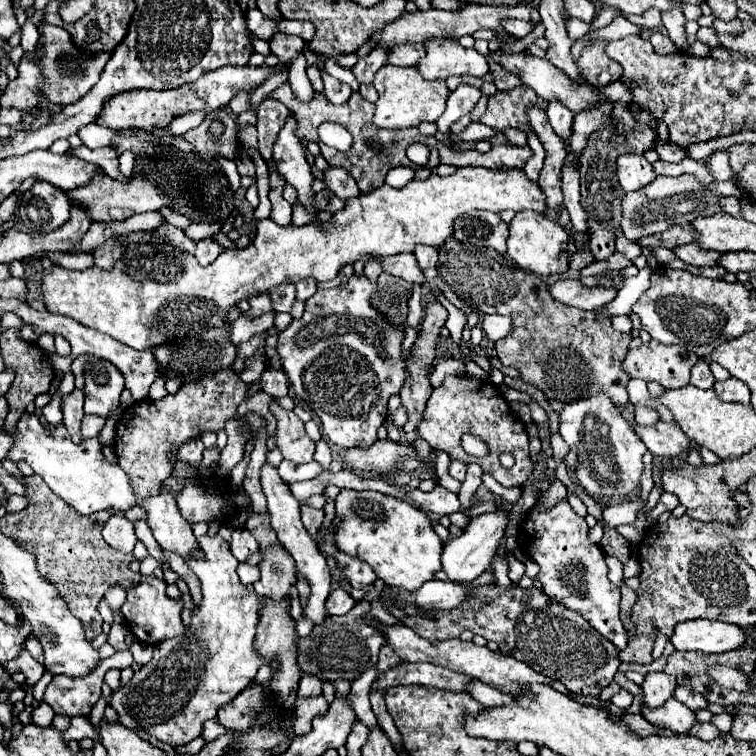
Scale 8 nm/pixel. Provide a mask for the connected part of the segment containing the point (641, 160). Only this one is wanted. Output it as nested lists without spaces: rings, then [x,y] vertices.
[[[621,155],[617,159],[617,175],[625,191],[639,191],[655,179],[653,167],[643,155]]]

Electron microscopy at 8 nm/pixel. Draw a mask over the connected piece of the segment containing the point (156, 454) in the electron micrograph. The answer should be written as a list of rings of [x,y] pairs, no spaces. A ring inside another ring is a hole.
[[[225,369],[201,379],[199,383],[187,383],[175,395],[167,395],[161,401],[139,401],[123,413],[117,421],[115,453],[121,469],[129,475],[137,499],[155,495],[159,485],[171,475],[167,459],[169,447],[179,447],[187,439],[223,429],[225,421],[235,417],[237,405],[245,399],[245,389],[247,383],[243,383],[233,371]]]

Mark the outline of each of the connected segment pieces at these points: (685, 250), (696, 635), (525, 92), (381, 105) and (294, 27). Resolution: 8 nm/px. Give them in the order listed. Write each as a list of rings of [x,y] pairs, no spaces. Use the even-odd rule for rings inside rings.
[[[687,243],[687,245],[677,247],[673,251],[675,251],[675,255],[681,261],[685,261],[687,265],[695,265],[695,267],[713,267],[721,259],[721,253],[719,251],[701,249],[701,247],[695,247],[695,243]]]
[[[693,619],[677,623],[669,641],[677,651],[725,653],[745,643],[745,631],[723,621]]]
[[[519,85],[511,91],[497,91],[493,97],[489,97],[489,105],[487,105],[487,113],[483,115],[481,123],[503,131],[507,127],[517,127],[517,129],[525,129],[525,125],[529,123],[525,111],[527,105],[539,105],[539,107],[547,107],[547,101],[539,99],[535,95],[535,91],[529,91],[529,87]]]
[[[385,65],[375,73],[373,87],[379,93],[373,123],[383,129],[405,129],[415,127],[421,121],[437,121],[443,115],[449,97],[445,81],[427,81],[421,77],[421,73],[417,73],[417,67]]]
[[[281,21],[279,31],[287,33],[287,35],[299,35],[305,41],[309,41],[313,37],[315,27],[307,27],[307,21]]]

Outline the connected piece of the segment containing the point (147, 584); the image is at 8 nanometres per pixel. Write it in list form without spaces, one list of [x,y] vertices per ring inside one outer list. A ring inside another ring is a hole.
[[[143,575],[141,581],[129,589],[127,601],[123,603],[123,609],[121,609],[131,633],[139,641],[145,641],[149,645],[155,645],[159,641],[177,637],[177,635],[181,635],[181,631],[185,631],[185,627],[181,623],[181,617],[179,617],[183,603],[169,599],[165,595],[165,587],[167,585],[165,585],[163,579],[157,579],[155,575]]]

